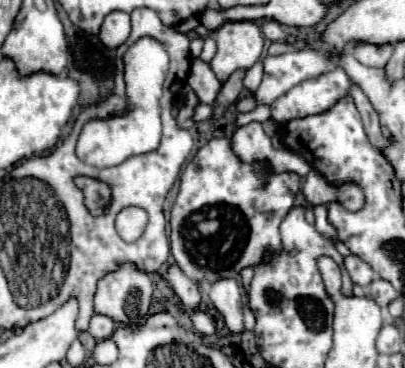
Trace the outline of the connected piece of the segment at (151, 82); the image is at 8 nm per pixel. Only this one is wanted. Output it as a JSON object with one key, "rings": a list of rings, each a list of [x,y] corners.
{"rings":[[[145,36],[140,38],[125,54],[125,98],[127,98],[127,112],[125,114],[111,114],[105,120],[91,120],[83,126],[79,140],[77,140],[77,158],[85,164],[107,168],[125,162],[129,156],[149,154],[159,148],[161,142],[161,88],[165,74],[169,70],[169,56],[164,46],[154,38]]]}

